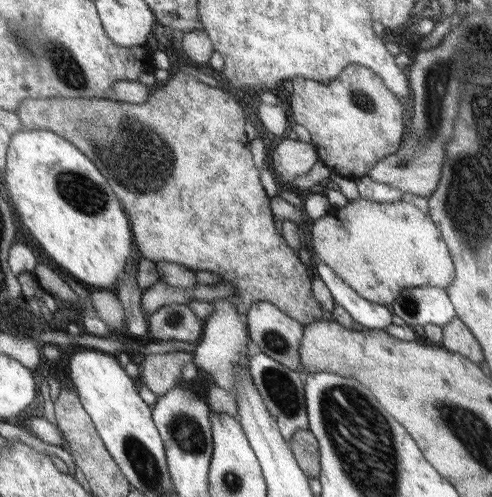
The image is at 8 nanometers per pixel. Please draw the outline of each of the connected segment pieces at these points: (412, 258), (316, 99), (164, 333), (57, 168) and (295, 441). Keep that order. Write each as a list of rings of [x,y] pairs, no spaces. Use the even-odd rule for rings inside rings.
[[[359,197],[336,210],[334,216],[327,215],[313,221],[310,230],[313,248],[321,259],[356,292],[376,304],[390,305],[406,288],[429,285],[447,289],[455,279],[452,253],[445,243],[441,229],[434,224],[433,217],[423,213],[410,201],[400,199],[396,202],[379,203]]]
[[[351,64],[328,84],[304,77],[294,77],[292,82],[292,118],[295,118],[294,122],[297,122],[299,128],[308,129],[318,156],[332,173],[354,180],[359,179],[373,170],[380,160],[401,147],[404,136],[404,108],[401,100],[386,86],[383,78],[372,70],[362,65]]]
[[[187,303],[161,306],[151,314],[149,342],[171,340],[198,343],[204,335],[204,320],[200,320]]]
[[[23,129],[11,135],[4,186],[18,210],[22,226],[36,240],[37,250],[78,280],[108,289],[132,256],[130,224],[121,200],[108,181],[72,142],[54,132]]]
[[[302,429],[296,431],[288,443],[304,472],[309,478],[318,479],[321,475],[321,451],[317,437],[309,429]]]

